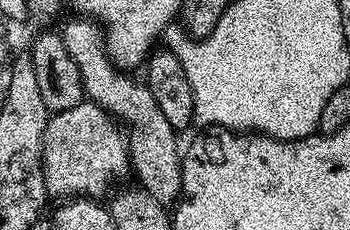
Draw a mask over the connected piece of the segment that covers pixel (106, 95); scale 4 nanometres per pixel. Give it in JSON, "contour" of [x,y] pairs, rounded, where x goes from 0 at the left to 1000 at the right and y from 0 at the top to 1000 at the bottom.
{"contour":[[[209,70],[186,117],[171,117],[180,191],[191,226],[223,283],[234,322],[240,422],[311,483],[326,517],[363,552],[363,613],[377,752],[391,752],[400,822],[423,826],[426,848],[466,887],[503,883],[517,857],[517,696],[520,639],[506,639],[509,570],[477,539],[477,517],[443,452],[423,370],[411,352],[389,357],[377,317],[360,313],[311,257],[300,213],[297,126],[251,70]]]}

